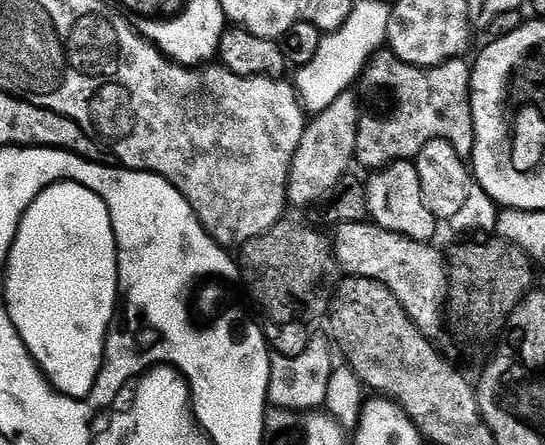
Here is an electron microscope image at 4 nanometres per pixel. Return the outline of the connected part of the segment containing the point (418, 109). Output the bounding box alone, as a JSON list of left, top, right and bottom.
[358,48,474,168]

